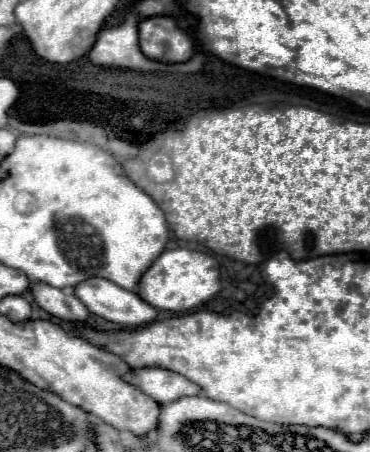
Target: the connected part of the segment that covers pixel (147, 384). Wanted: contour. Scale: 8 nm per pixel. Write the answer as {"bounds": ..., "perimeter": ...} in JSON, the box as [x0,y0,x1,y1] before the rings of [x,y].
{"bounds":[125,368,201,404],"perimeter":[[[141,368],[141,370],[131,370],[125,376],[127,382],[139,386],[145,394],[155,398],[161,404],[175,402],[183,396],[195,396],[201,394],[201,388],[185,378],[183,374],[177,374],[173,370],[165,368]]]}

